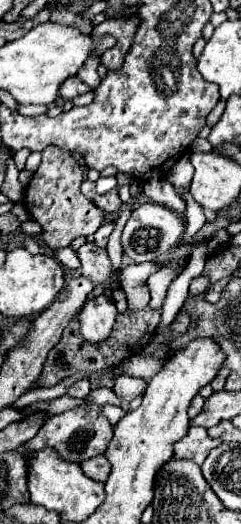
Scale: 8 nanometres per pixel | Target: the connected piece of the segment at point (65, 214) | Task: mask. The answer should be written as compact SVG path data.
M57 146L43 150L43 162L35 172L31 184L25 190L25 208L43 228L43 242L51 252L57 252L71 244L77 236L93 234L105 220L105 212L93 206L79 190L83 182L83 168L73 152L65 152Z

